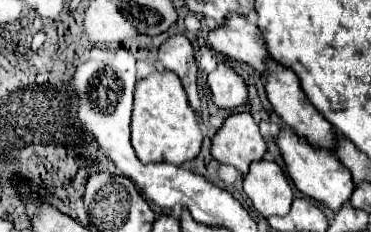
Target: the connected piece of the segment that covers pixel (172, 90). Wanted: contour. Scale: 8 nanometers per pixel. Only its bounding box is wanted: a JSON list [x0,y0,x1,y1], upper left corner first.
[131,71,203,165]

